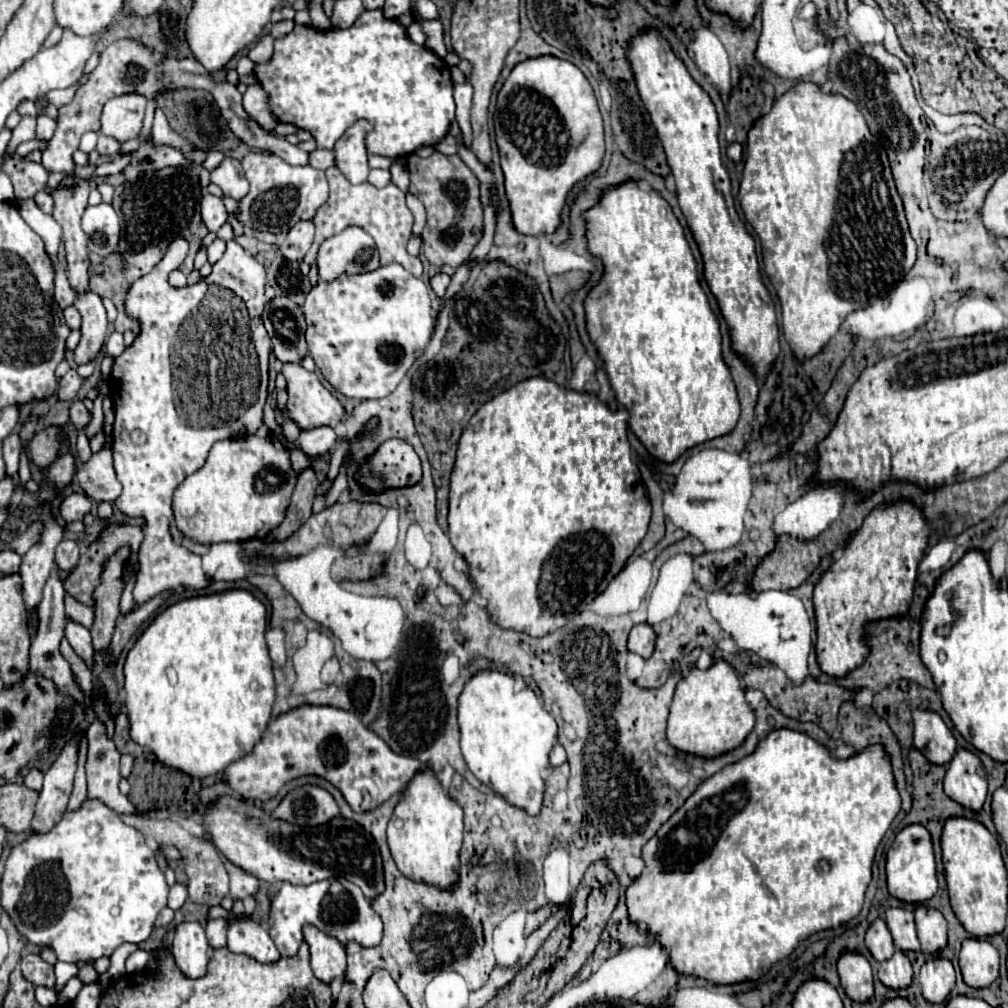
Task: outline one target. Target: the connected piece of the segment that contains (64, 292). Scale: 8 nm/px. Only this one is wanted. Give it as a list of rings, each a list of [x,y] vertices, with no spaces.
[[[62,268],[56,270],[54,284],[56,284],[56,294],[54,294],[54,298],[56,298],[58,306],[62,306],[62,308],[70,306],[70,304],[74,302],[74,298],[76,298],[76,292],[74,292],[74,288],[72,288],[70,282],[68,282],[66,270],[62,270]]]

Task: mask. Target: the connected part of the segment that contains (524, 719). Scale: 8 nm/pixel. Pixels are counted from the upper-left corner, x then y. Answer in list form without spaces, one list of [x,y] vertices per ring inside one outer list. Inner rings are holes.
[[[482,668],[476,670],[468,682],[464,684],[464,690],[458,696],[458,724],[462,732],[462,754],[472,770],[472,774],[482,780],[486,786],[490,786],[494,792],[502,794],[510,804],[526,808],[528,814],[538,814],[542,806],[542,794],[544,794],[544,774],[550,770],[548,764],[548,752],[556,742],[558,726],[554,718],[544,710],[542,700],[534,694],[530,686],[516,690],[516,680],[512,674],[500,672],[496,668]]]

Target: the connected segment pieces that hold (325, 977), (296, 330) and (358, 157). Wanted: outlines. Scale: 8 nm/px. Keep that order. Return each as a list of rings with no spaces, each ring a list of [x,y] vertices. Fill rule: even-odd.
[[[304,926],[302,932],[306,944],[310,946],[310,962],[312,962],[314,976],[328,984],[334,978],[342,978],[346,972],[344,946],[316,926]]]
[[[274,296],[268,300],[262,322],[272,338],[274,356],[282,362],[300,362],[308,350],[304,342],[304,314],[302,308],[288,296]]]
[[[356,120],[346,134],[336,142],[336,166],[352,184],[362,184],[368,180],[368,150],[366,150],[366,136],[372,126],[366,120]]]

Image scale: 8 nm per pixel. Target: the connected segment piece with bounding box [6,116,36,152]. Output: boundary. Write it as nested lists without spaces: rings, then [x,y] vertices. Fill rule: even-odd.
[[[22,116],[20,124],[12,130],[12,140],[10,140],[6,150],[14,152],[18,148],[18,144],[28,142],[32,138],[36,138],[36,118],[34,116]]]

